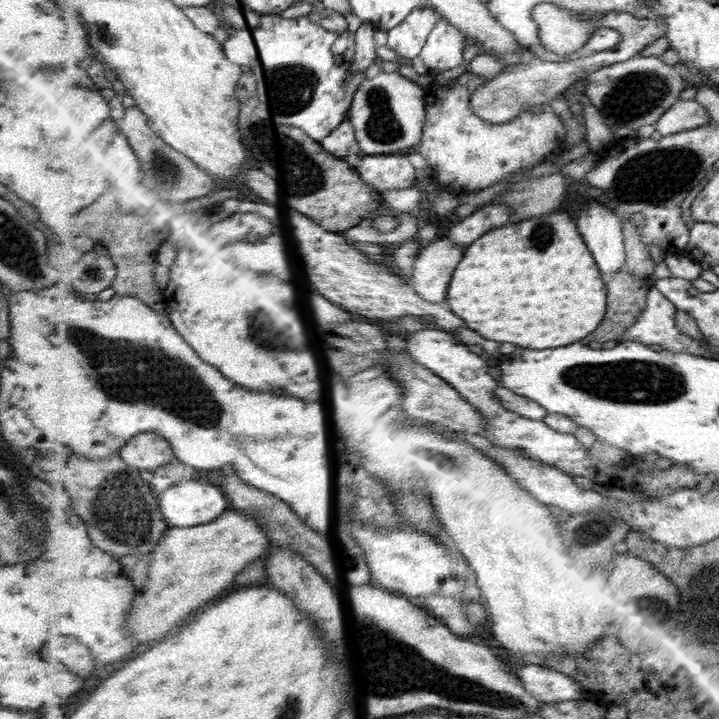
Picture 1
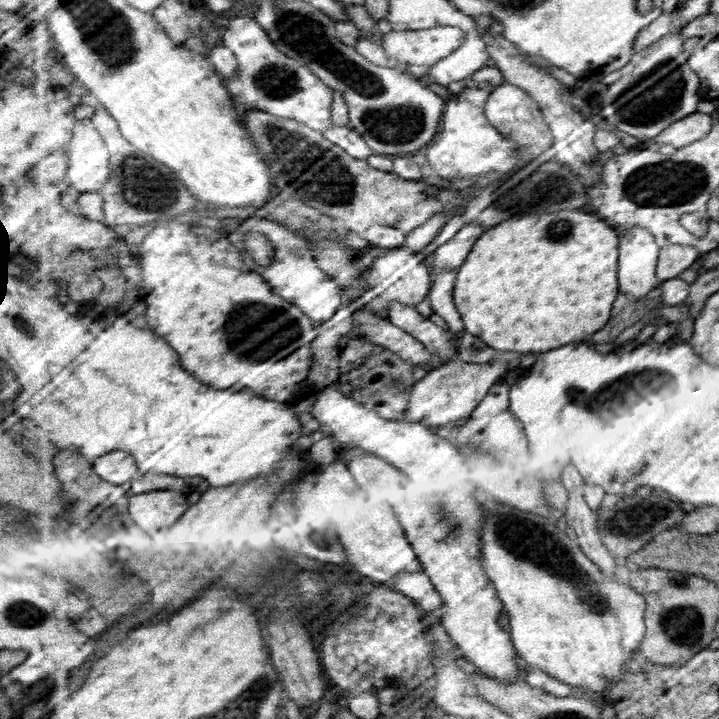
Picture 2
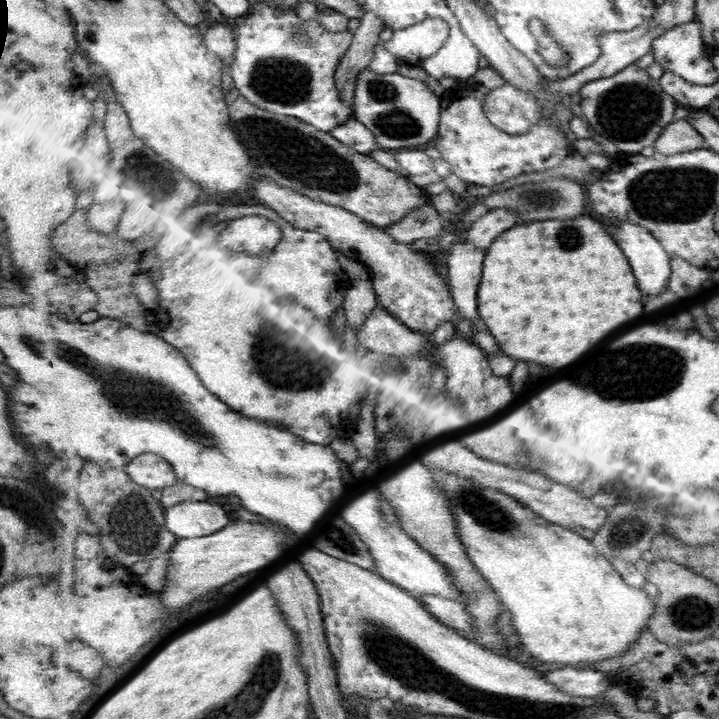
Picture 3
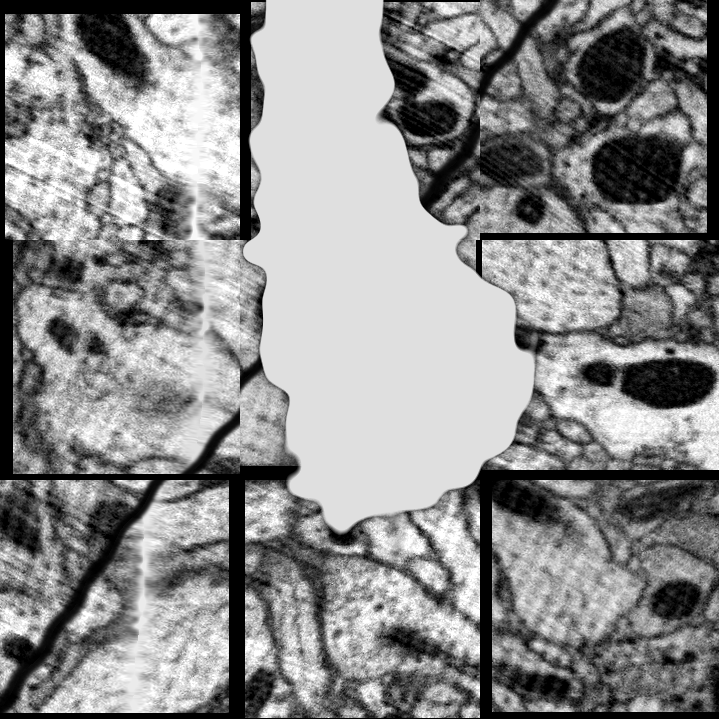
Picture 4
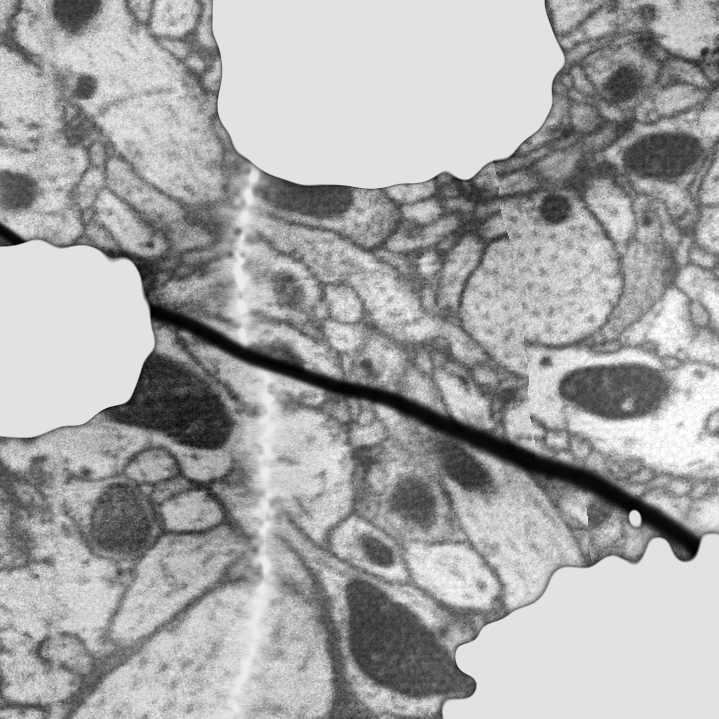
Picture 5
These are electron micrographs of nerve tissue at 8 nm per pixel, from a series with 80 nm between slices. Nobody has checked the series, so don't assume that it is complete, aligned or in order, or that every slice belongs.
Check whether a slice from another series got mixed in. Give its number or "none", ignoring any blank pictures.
none

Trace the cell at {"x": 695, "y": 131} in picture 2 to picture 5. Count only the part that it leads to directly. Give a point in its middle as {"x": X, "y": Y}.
{"x": 672, "y": 99}

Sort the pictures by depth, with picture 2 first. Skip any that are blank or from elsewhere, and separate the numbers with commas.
2, 4, 3, 1, 5

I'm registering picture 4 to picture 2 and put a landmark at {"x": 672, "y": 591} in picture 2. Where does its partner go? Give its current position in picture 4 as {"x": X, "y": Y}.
{"x": 680, "y": 568}

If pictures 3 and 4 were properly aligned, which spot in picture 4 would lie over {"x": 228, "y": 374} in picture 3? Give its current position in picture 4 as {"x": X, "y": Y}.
{"x": 246, "y": 343}

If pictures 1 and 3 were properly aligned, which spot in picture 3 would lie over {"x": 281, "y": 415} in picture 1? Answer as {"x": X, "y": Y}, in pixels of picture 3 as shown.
{"x": 285, "y": 455}

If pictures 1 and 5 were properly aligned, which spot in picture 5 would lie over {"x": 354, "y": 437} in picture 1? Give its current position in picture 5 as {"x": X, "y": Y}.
{"x": 390, "y": 438}

